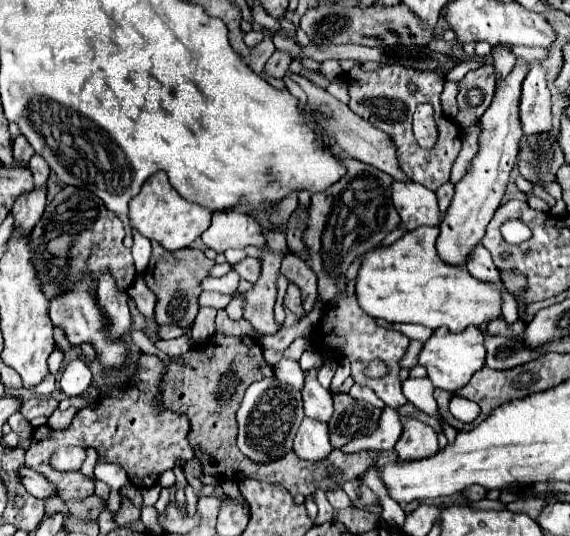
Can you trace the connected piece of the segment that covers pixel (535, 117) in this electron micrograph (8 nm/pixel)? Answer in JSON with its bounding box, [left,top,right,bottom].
[519,64,551,136]

